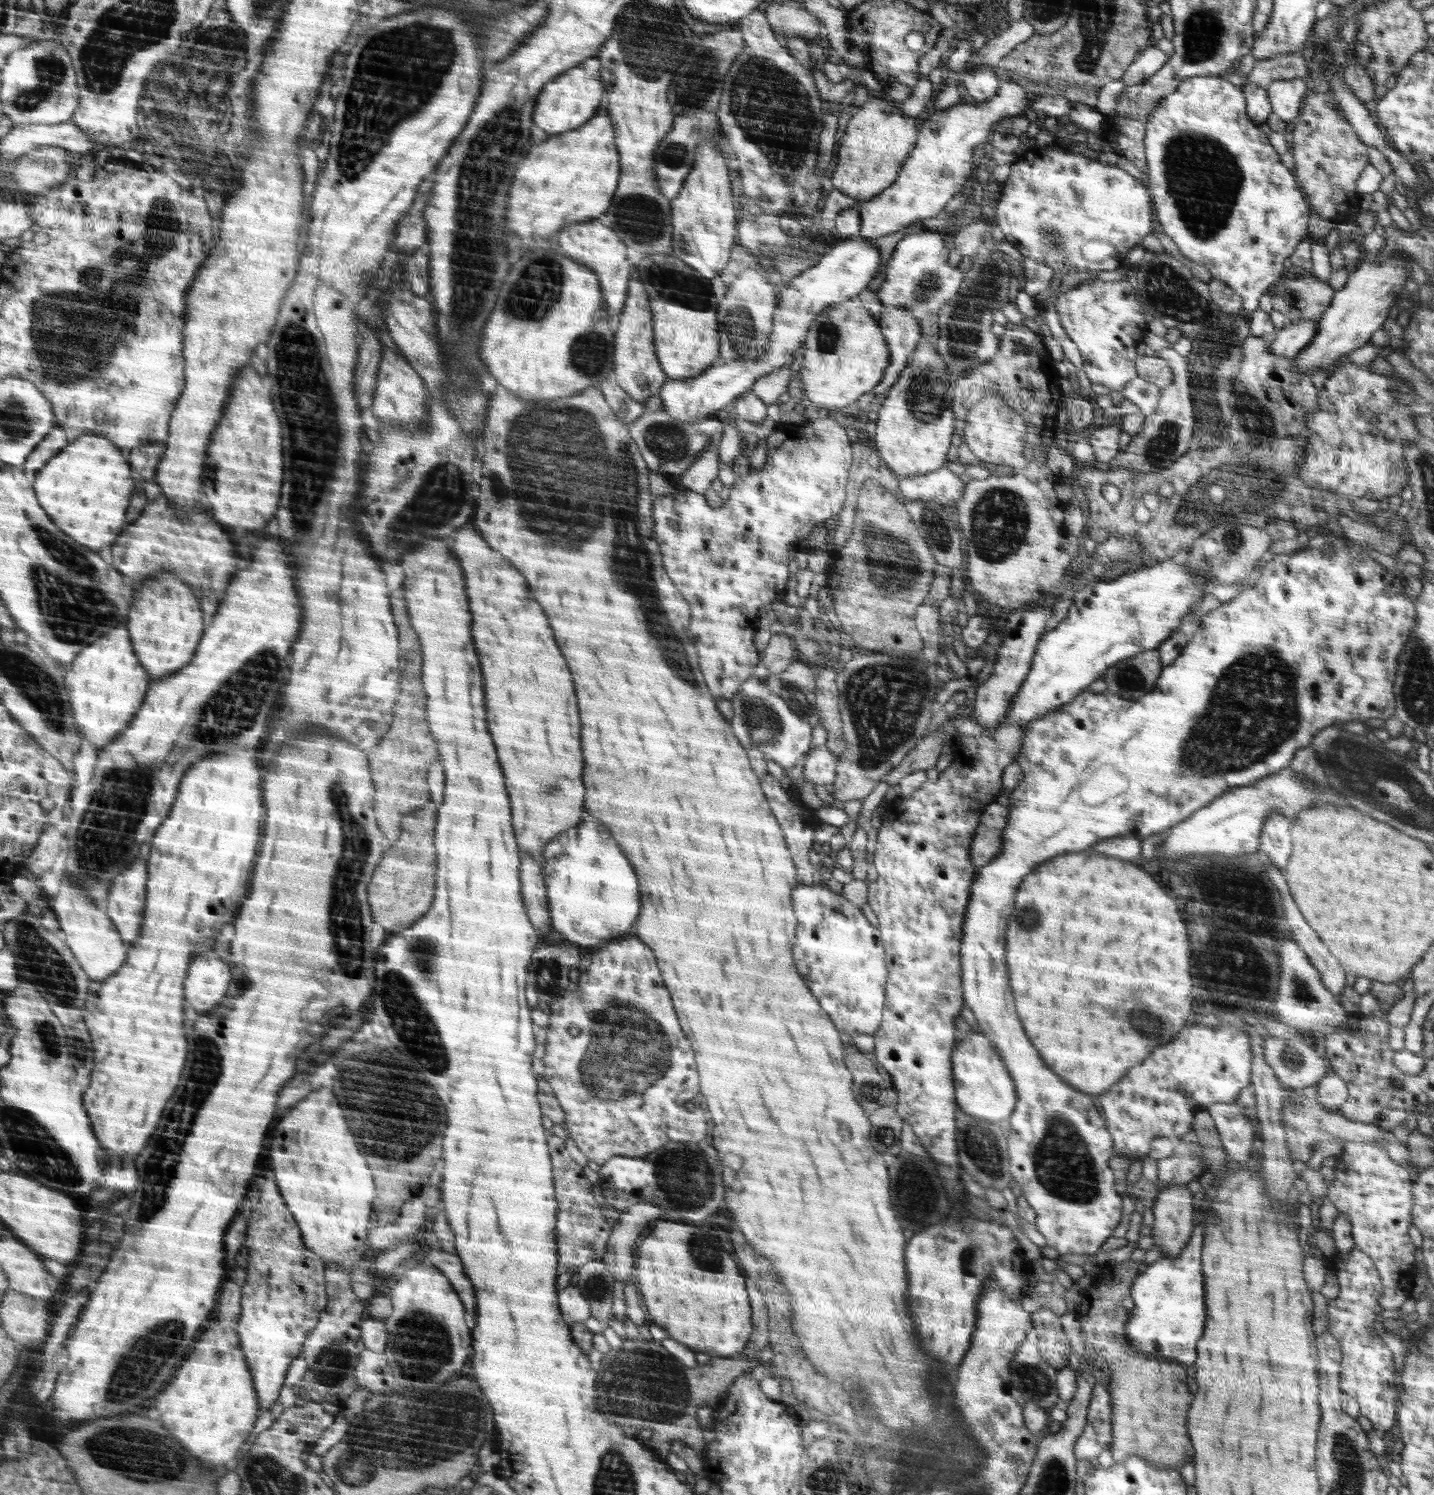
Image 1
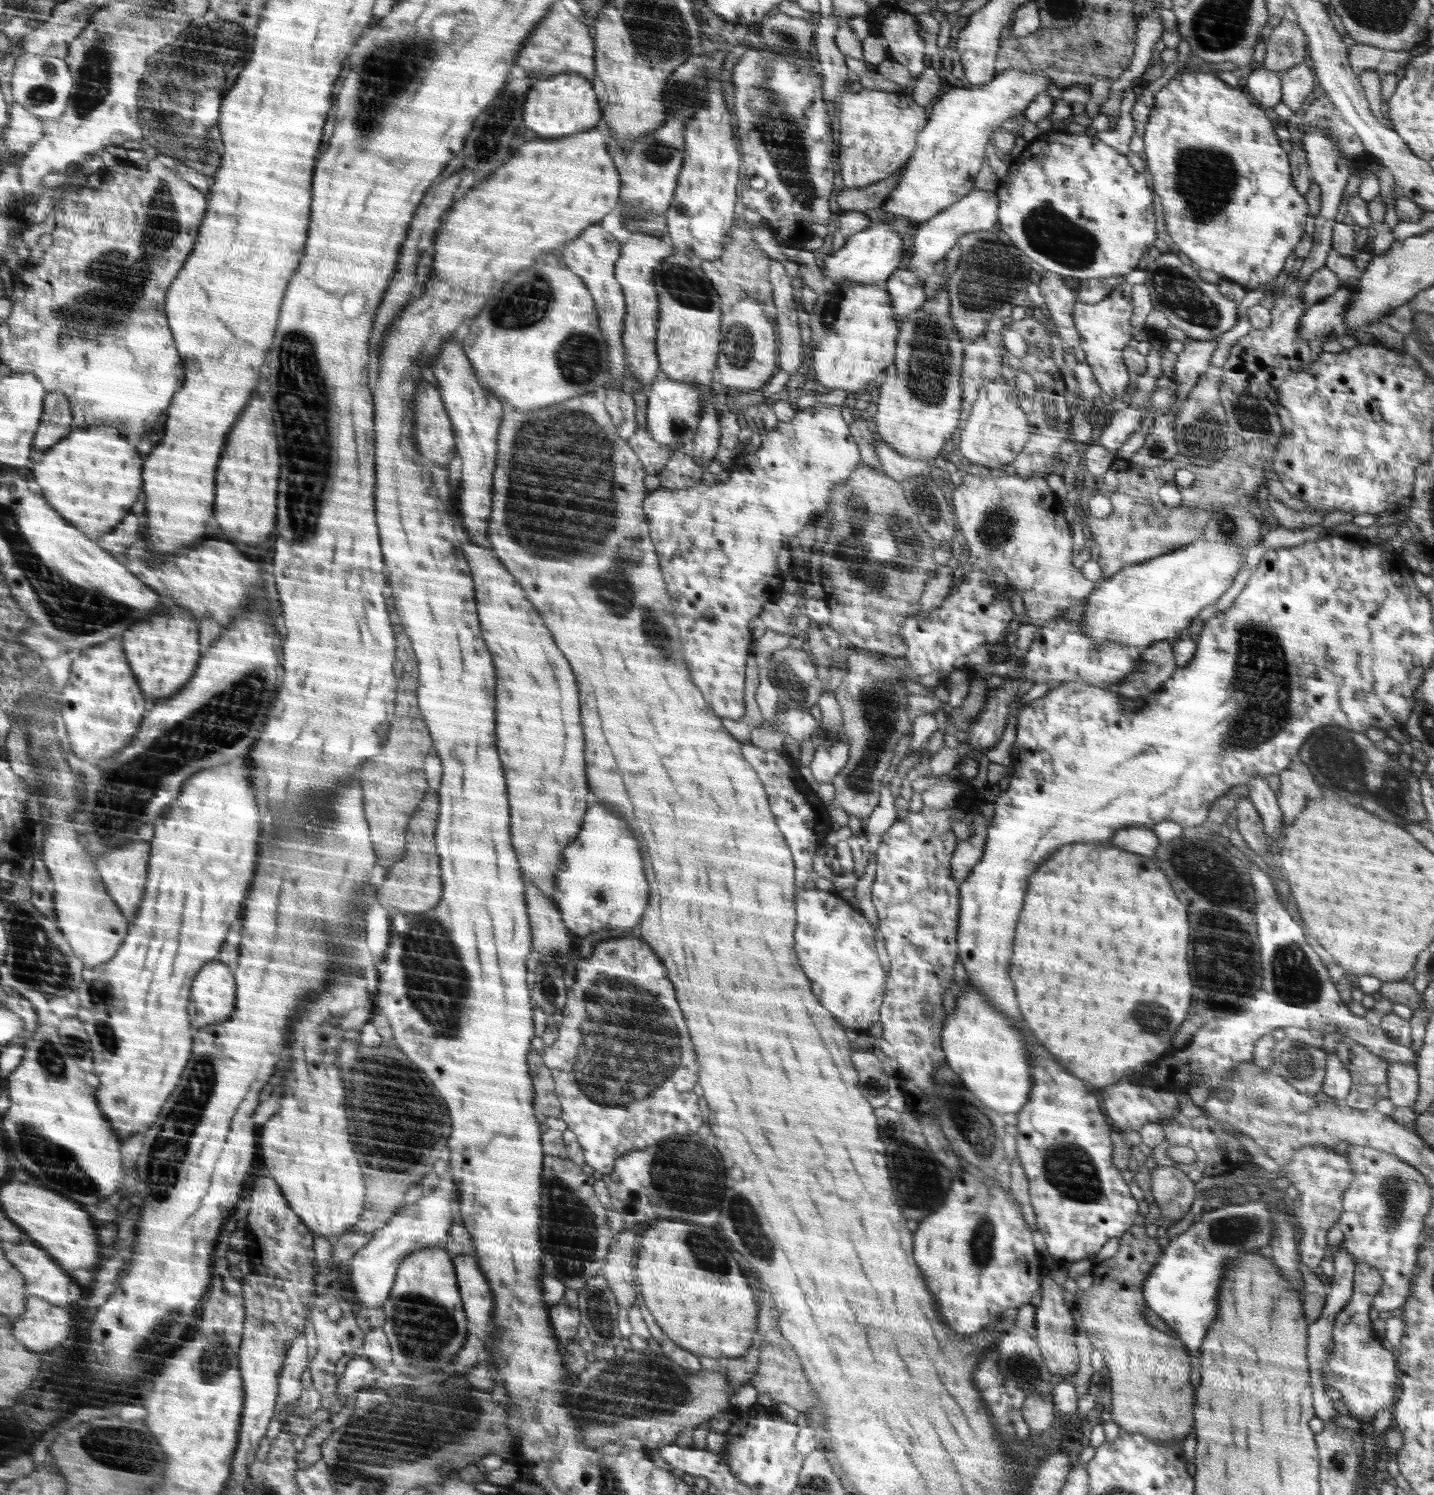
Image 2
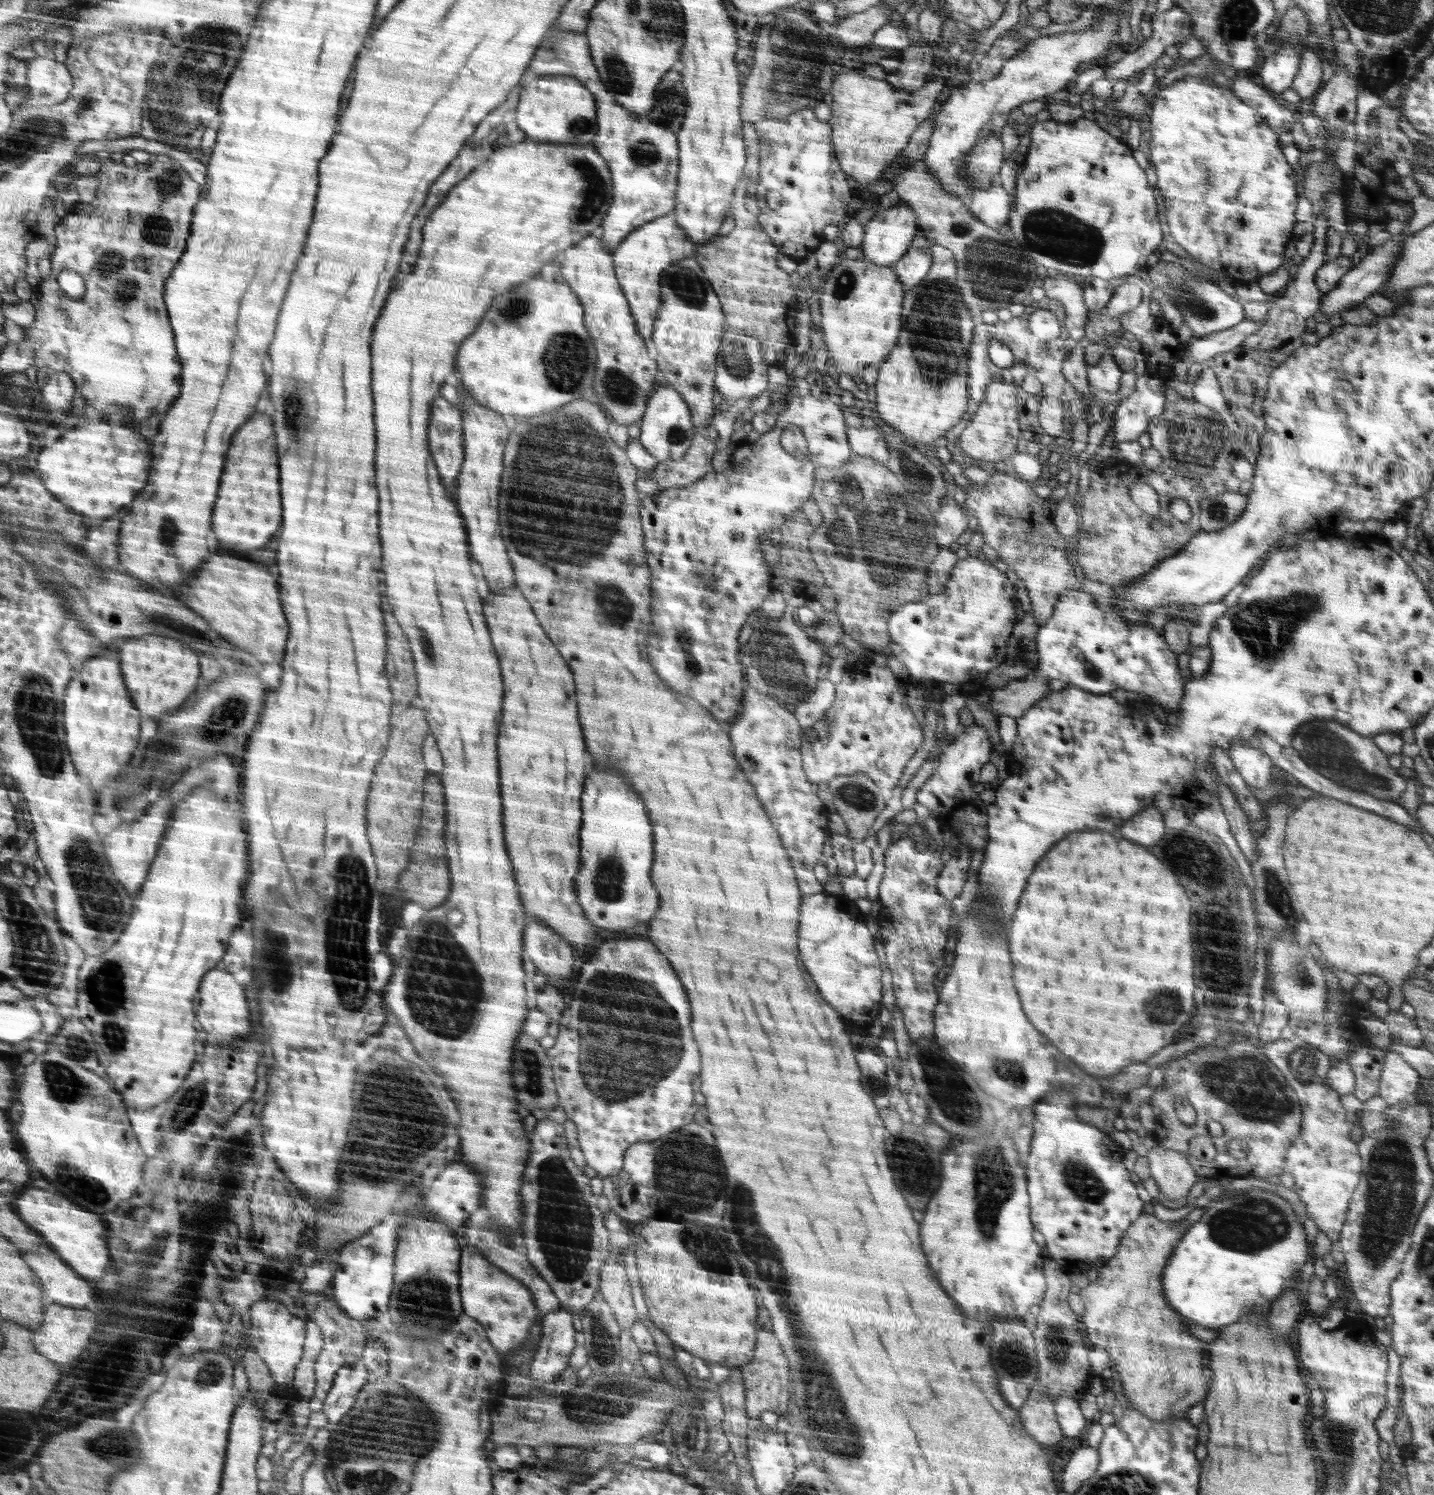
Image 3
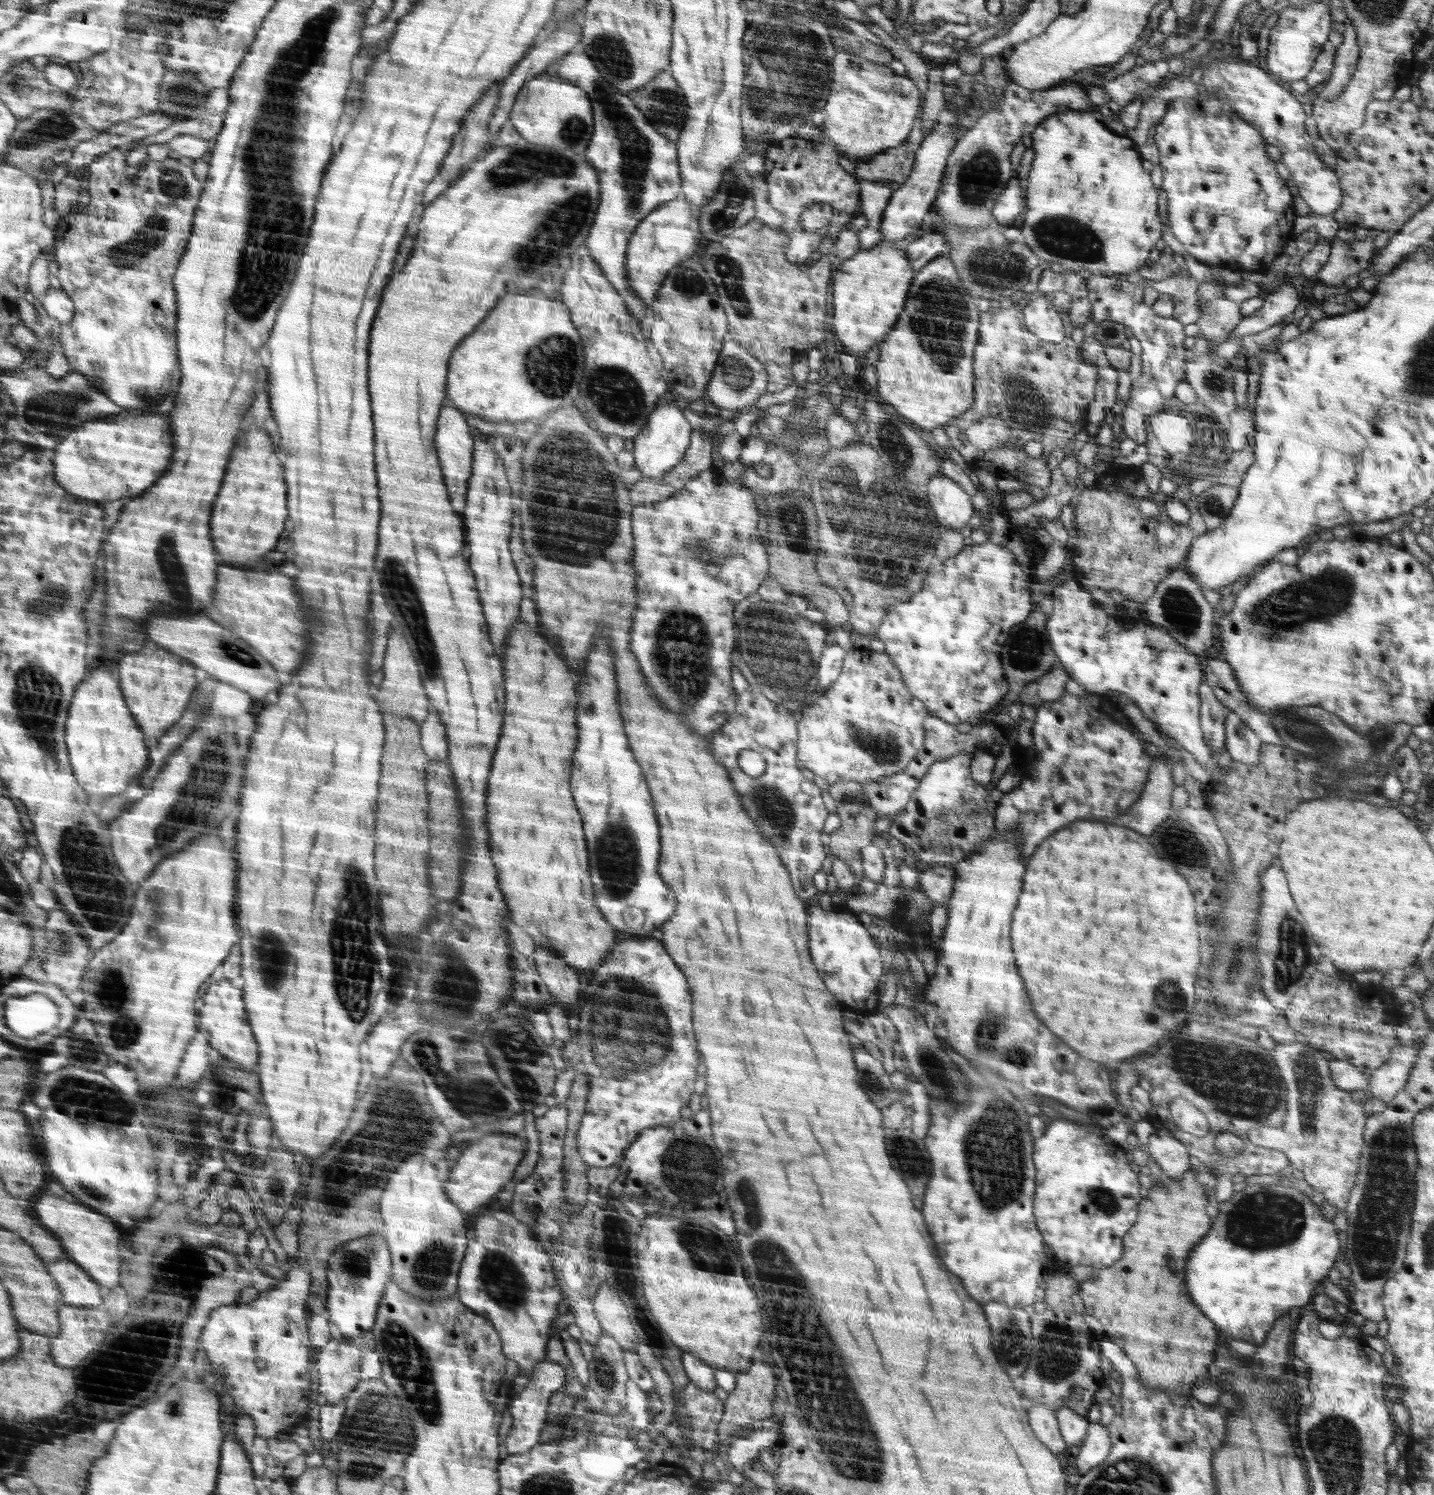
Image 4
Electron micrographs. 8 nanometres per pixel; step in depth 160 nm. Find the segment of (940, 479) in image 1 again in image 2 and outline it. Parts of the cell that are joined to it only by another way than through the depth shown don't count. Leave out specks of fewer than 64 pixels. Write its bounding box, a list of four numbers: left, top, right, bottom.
[875,436,931,484]

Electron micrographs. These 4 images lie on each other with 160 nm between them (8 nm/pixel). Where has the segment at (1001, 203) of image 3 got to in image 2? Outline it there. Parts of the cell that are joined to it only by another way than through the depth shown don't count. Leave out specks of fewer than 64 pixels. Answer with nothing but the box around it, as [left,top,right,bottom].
[906,189,999,284]

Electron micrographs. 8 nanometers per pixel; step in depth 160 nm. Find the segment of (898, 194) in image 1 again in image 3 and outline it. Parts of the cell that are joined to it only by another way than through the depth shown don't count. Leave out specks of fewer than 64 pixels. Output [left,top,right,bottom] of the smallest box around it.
[923,4,1120,199]

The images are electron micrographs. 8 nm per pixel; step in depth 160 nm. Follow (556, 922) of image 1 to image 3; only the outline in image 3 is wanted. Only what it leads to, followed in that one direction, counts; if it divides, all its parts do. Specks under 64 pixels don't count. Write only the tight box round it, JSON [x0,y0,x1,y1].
[580,772,659,931]

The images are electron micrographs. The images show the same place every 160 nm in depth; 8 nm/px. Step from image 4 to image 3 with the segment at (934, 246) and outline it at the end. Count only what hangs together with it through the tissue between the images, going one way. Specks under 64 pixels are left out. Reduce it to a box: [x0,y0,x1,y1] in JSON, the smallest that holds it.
[894,246,934,292]

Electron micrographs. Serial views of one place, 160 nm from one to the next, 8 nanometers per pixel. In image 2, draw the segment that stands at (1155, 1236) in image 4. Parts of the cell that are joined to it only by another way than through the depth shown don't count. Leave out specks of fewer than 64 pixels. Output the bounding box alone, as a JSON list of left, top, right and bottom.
[1078,1225,1194,1444]

